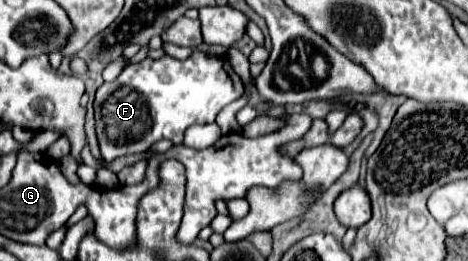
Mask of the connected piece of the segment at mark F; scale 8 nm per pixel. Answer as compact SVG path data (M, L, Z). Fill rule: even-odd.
M194 51L188 59L180 61L170 55L162 59L146 57L140 63L130 63L116 81L104 83L96 91L94 113L96 113L96 135L104 161L114 161L116 157L148 151L156 141L170 139L174 145L182 143L184 131L196 123L212 123L216 115L232 101L242 95L242 81L234 73L232 65L226 57L214 57L200 51Z

